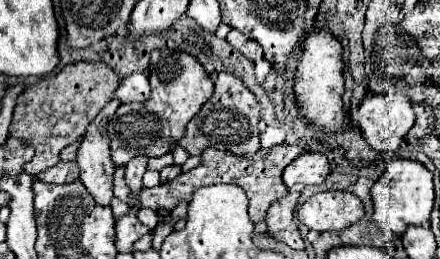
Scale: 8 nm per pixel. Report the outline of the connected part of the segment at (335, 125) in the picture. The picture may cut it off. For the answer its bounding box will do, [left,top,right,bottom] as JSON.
[295,21,343,131]

